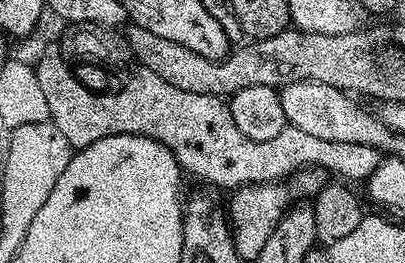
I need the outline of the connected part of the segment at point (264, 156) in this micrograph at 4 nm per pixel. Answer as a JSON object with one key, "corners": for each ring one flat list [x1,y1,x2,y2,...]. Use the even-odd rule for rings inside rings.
{"corners":[[50,48,43,52,37,64,34,64,34,71,37,74,38,88,43,91,44,100,46,104,47,117,50,122,60,130,60,134,64,134,64,138,68,138,71,149,77,150,86,148,92,142,96,142,100,138,108,138,116,134,132,134,133,136,147,136,156,142,160,142,166,147,174,157,177,158,178,164,182,167,183,173,194,176,199,176,202,180,207,180,210,184,215,184,218,188,230,188,229,190,237,190,246,185,252,184,269,184,271,182,281,181,283,178,290,176,291,173,304,168,322,168,327,174,339,172,341,179,346,182,354,182,350,180,362,180,362,182,369,181,371,174,378,169,380,163,380,154,372,146,360,146,356,142,328,142,325,138,315,138,312,134,307,134,306,131,299,128,287,127,280,130,280,134,276,134,276,138,268,138,268,142,256,142,252,138,244,138,244,134,240,134,240,130,236,130,236,122,232,122,232,114,230,113,230,105,221,96,205,96,204,94,188,94,188,90,176,90,176,86,171,86,169,82,164,82,164,78,160,78,156,74,143,71,142,76,134,76,127,82,126,88,122,88,119,92,112,94,94,94,88,87,84,86,77,78,77,76,70,70,71,65,66,61,65,56,57,48]]}

